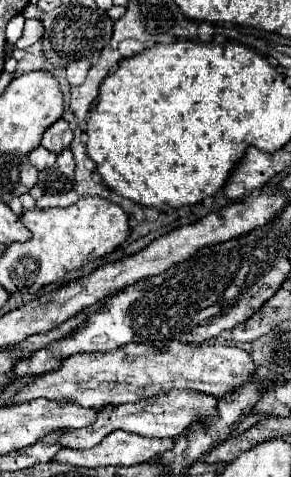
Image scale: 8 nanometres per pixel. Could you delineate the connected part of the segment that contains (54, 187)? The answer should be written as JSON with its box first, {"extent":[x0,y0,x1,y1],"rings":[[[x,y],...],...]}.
{"extent":[37,149,75,195],"rings":[[[65,149],[57,155],[57,161],[53,167],[39,171],[37,185],[45,193],[53,195],[53,193],[69,191],[73,187],[73,179],[75,179],[75,159],[73,159],[73,153]]]}

